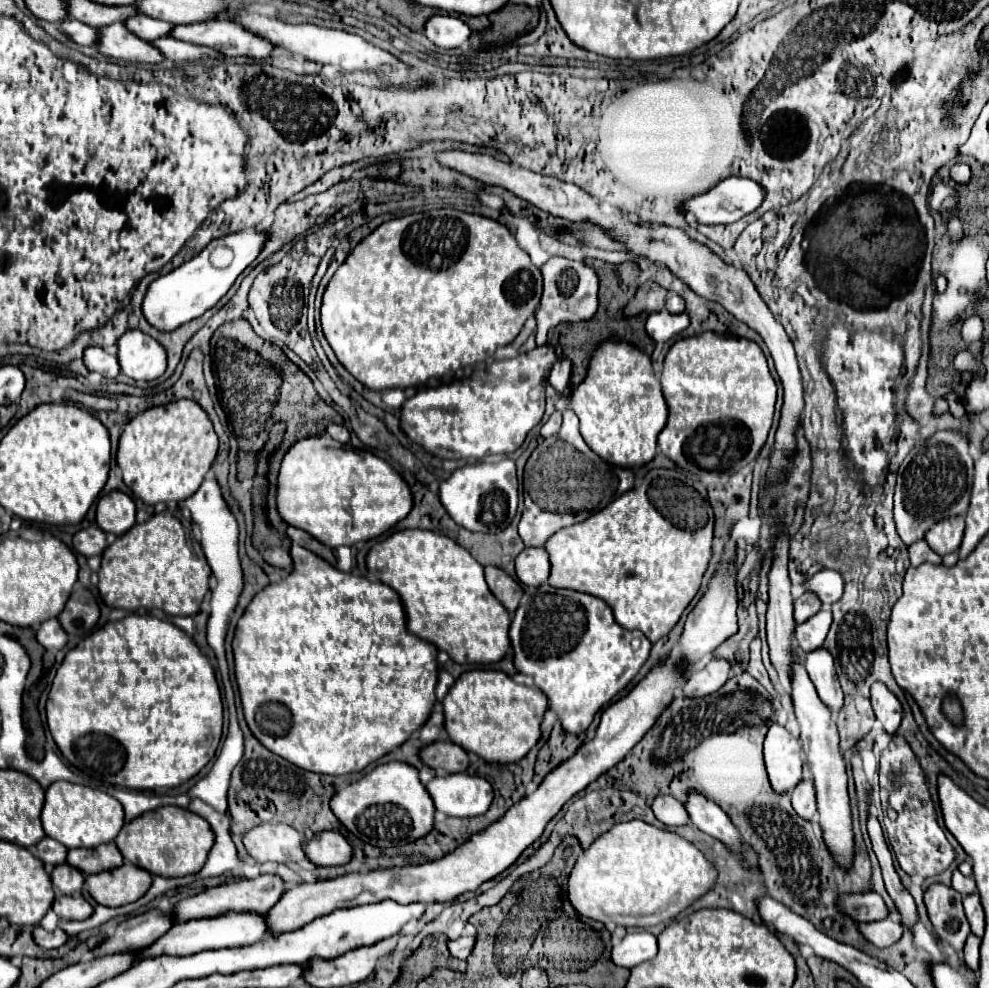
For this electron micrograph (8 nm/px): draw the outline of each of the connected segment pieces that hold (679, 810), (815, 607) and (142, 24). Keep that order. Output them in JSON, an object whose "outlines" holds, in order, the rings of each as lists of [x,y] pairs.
{"outlines":[[[[657,796],[651,802],[651,810],[665,826],[683,826],[689,822],[685,806],[673,796]]],[[[805,592],[801,598],[795,600],[795,622],[805,622],[813,614],[821,610],[821,600],[815,592]]],[[[135,14],[135,16],[129,16],[129,18],[125,20],[125,28],[127,28],[129,32],[133,32],[135,36],[151,42],[151,40],[155,40],[155,38],[167,36],[167,32],[173,28],[173,24],[167,24],[167,22],[161,22],[161,20],[143,16],[143,14]]]]}

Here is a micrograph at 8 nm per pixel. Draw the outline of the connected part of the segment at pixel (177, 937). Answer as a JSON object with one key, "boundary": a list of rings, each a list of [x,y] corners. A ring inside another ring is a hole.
{"boundary":[[[229,912],[227,916],[217,916],[217,918],[207,918],[207,920],[189,920],[187,924],[177,924],[175,928],[171,928],[171,932],[163,934],[151,946],[143,948],[143,952],[139,952],[137,956],[139,960],[153,958],[153,956],[191,956],[207,948],[247,946],[247,944],[259,942],[263,938],[263,932],[267,932],[267,926],[263,924],[263,916],[255,916],[249,912]],[[215,940],[221,940],[221,942],[215,942]]]}

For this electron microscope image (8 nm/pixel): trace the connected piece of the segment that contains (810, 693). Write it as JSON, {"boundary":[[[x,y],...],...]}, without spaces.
{"boundary":[[[803,662],[791,664],[791,700],[795,706],[795,716],[801,730],[801,744],[805,750],[807,760],[811,762],[811,772],[817,790],[817,808],[819,808],[819,822],[823,828],[825,842],[833,854],[833,860],[841,868],[849,868],[853,862],[853,832],[851,832],[851,806],[847,796],[847,774],[845,762],[839,752],[839,732],[831,710],[821,702]]]}

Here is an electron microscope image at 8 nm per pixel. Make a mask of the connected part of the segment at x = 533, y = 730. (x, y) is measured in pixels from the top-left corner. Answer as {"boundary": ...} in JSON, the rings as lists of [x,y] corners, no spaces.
{"boundary":[[[501,670],[463,672],[443,698],[445,732],[451,742],[475,752],[487,762],[509,764],[521,760],[541,736],[539,724],[547,712],[547,696],[537,688],[515,684]]]}

